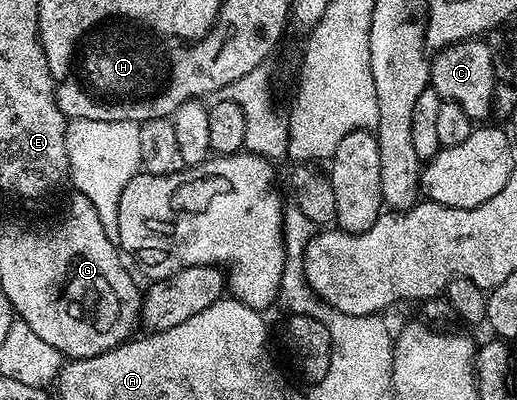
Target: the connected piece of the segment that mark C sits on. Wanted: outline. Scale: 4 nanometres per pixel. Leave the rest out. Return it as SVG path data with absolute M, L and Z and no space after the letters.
M488 41L457 42L439 51L433 58L429 81L442 100L459 104L469 118L485 120L488 119L485 117L493 114L493 93L499 83L493 63L493 49L489 47Z

